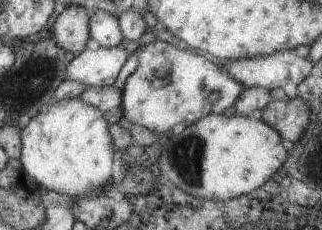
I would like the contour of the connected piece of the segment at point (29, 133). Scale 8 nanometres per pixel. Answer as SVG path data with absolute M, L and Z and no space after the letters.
M78 97L52 102L45 111L34 115L21 130L21 155L18 159L25 173L48 191L69 194L76 198L97 197L104 194L103 188L112 182L112 158L116 148L109 125L98 108L86 104Z

